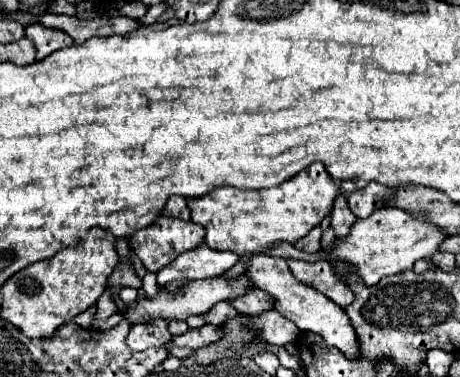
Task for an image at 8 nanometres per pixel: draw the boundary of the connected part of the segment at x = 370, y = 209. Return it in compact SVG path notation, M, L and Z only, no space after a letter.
M368 183L368 187L364 187L364 189L344 193L344 197L348 199L348 205L352 207L352 213L356 217L372 215L378 207L384 205L384 199L388 195L392 195L392 189L380 187L378 183Z

